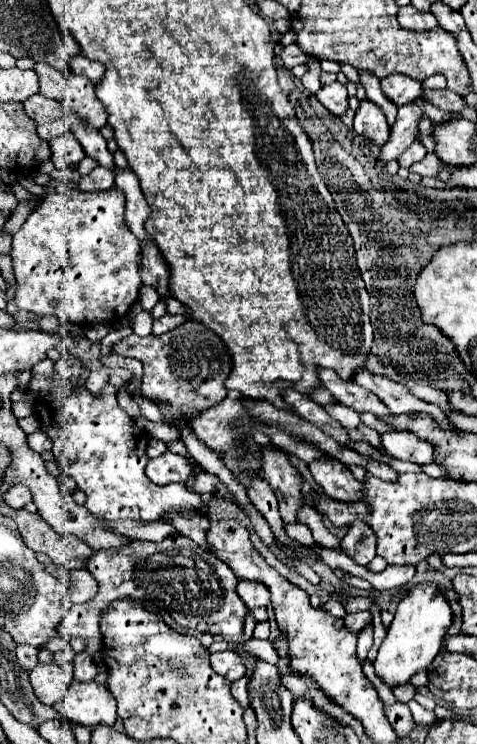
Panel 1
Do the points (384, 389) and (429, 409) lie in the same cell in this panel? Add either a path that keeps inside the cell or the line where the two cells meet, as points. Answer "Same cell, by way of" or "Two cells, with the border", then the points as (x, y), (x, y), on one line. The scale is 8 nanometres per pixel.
Same cell, by way of (405, 398)

